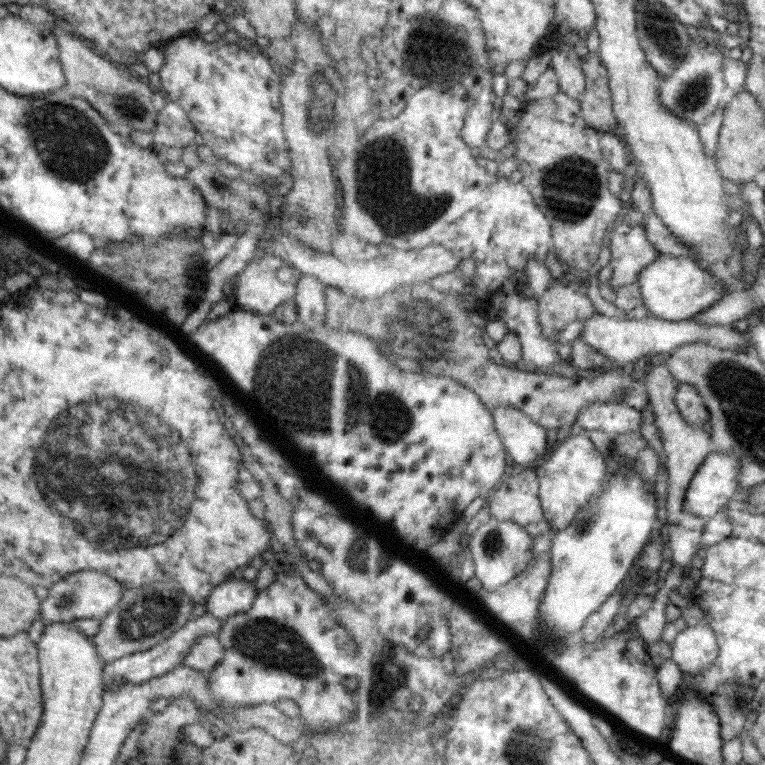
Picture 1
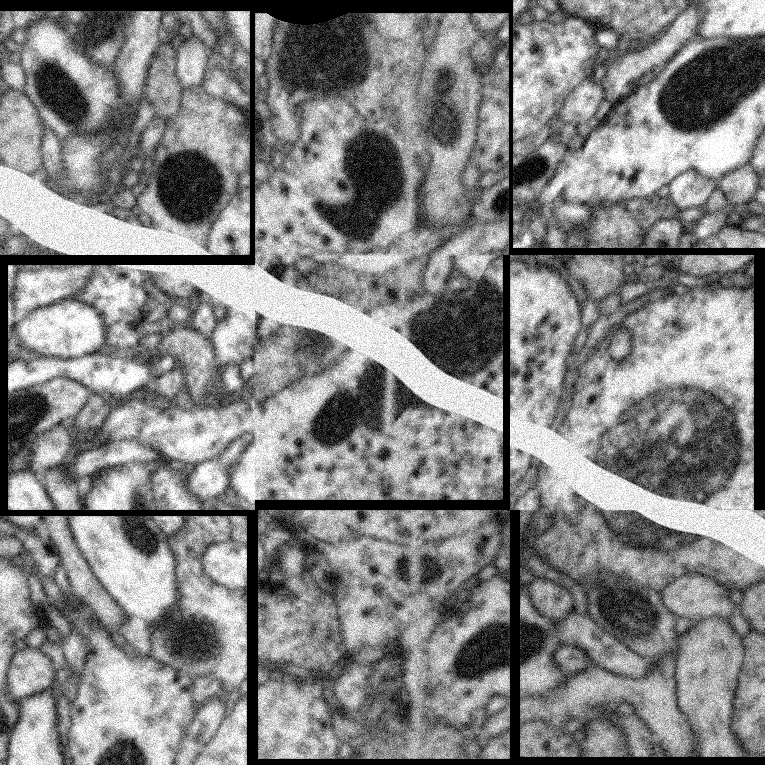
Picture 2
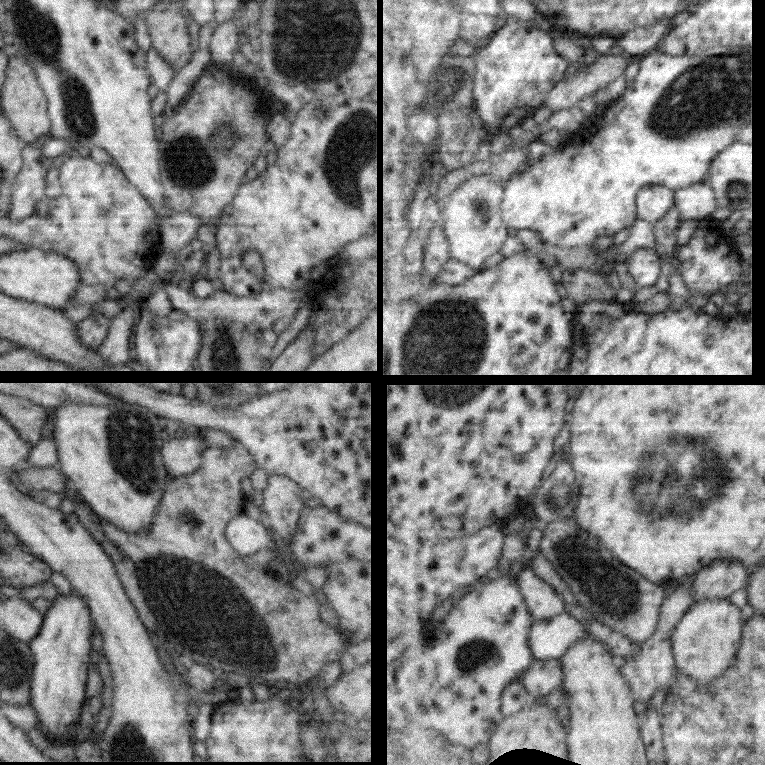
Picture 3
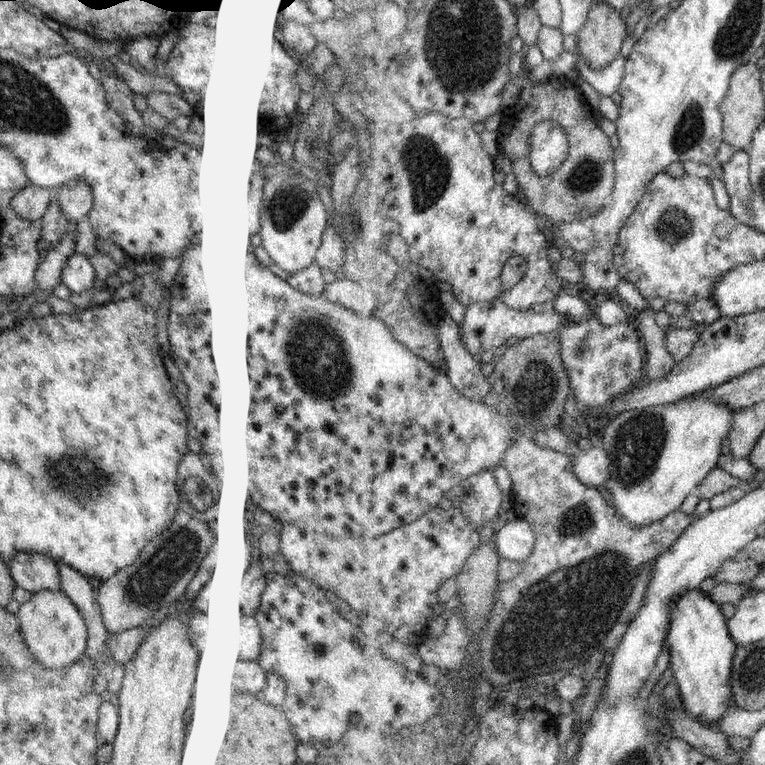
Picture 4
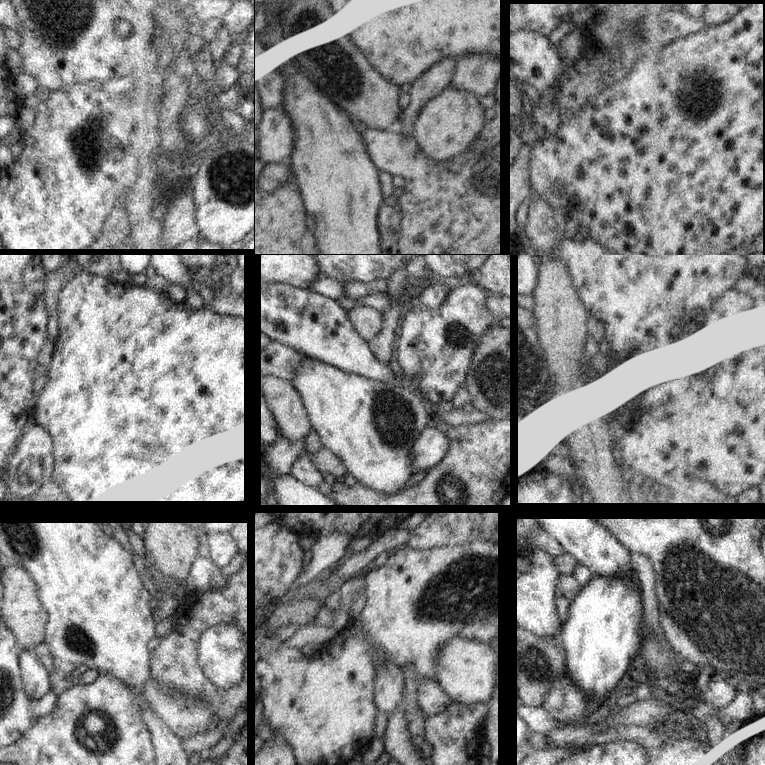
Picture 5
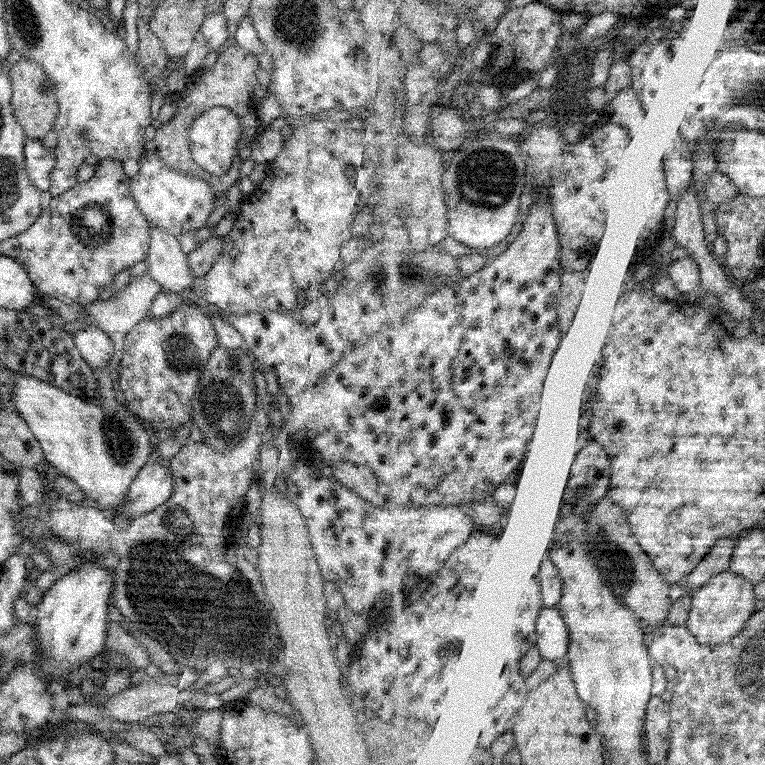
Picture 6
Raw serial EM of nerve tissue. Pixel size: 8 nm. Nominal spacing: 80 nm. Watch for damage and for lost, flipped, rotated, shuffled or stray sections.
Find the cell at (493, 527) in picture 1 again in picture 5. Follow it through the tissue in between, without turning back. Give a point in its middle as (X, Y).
(522, 271)

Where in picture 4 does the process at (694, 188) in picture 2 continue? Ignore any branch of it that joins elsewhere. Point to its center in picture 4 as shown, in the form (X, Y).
(73, 198)

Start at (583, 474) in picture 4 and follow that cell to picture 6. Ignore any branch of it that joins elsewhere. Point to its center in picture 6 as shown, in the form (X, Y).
(152, 485)

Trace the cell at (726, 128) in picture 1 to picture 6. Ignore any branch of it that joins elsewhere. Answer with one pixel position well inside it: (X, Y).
(33, 100)

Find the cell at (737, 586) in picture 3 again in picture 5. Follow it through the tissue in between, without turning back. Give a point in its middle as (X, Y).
(480, 74)

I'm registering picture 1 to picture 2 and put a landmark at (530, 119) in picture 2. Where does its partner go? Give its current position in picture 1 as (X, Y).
(229, 141)

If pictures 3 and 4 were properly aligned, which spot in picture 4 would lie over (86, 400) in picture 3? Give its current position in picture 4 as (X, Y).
(687, 406)

